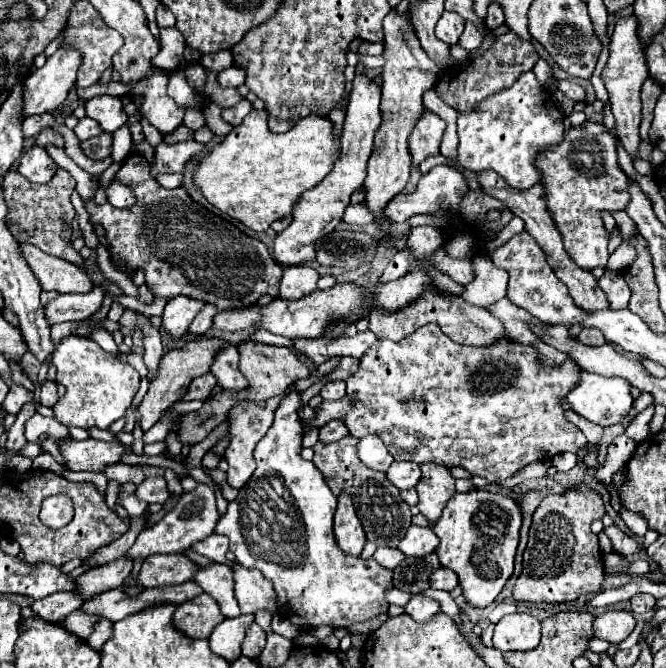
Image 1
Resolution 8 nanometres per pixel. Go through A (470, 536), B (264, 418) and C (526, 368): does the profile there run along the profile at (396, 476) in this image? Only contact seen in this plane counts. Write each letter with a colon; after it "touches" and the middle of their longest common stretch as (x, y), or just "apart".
A: apart
B: apart
C: touches (406, 461)

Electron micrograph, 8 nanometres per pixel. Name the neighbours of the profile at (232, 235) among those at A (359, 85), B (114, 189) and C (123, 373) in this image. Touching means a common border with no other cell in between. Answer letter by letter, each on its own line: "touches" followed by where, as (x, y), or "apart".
A: touches (275, 260)
B: touches (133, 193)
C: apart

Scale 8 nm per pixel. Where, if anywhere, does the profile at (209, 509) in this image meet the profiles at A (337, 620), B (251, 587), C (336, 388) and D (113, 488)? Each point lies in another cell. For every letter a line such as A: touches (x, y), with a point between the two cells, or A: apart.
A: touches (216, 523)
B: apart
C: apart
D: apart

